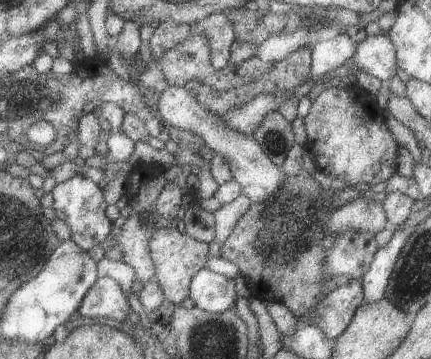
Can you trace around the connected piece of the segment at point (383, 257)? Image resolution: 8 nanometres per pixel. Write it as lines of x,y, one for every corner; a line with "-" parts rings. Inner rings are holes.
396,229
391,239
381,249
377,249
369,269
361,277
361,291
363,291
363,301
367,303
375,303
382,299
383,293
389,277
391,276
393,267
397,261
399,251
405,244
410,234
408,229

